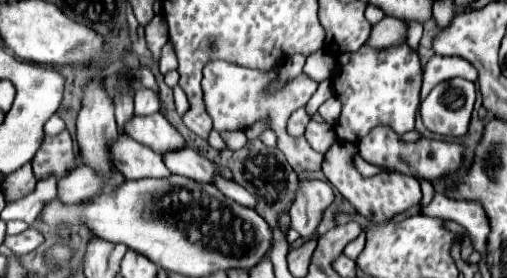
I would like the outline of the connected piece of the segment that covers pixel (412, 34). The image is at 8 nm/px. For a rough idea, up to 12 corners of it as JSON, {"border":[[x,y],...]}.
{"border":[[406,21],[407,43],[415,51],[423,35],[423,25]]}

